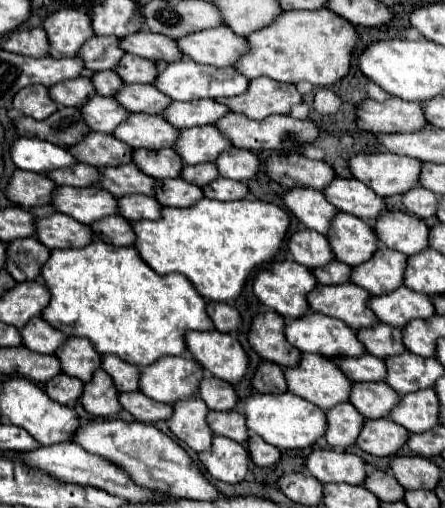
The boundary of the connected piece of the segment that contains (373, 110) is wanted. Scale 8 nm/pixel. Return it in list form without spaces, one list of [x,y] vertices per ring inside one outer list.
[[[393,96],[385,102],[363,100],[357,110],[359,128],[373,134],[395,134],[395,132],[417,132],[427,124],[421,104],[407,104]]]

